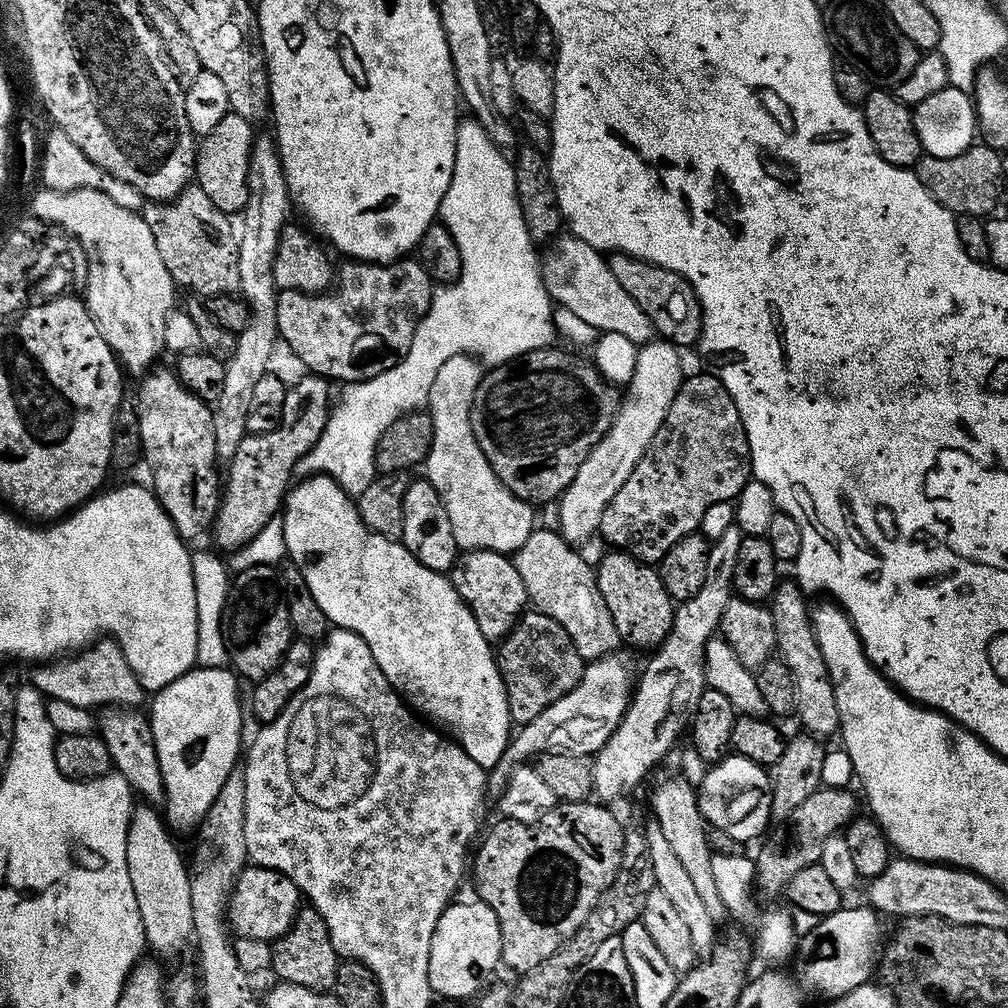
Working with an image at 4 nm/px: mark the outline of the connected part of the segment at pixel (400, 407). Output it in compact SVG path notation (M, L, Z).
M475 118L461 119L456 126L456 157L454 158L454 174L450 178L450 186L446 190L446 194L440 203L438 213L439 219L450 230L450 234L454 234L454 242L458 242L458 250L461 251L461 276L457 278L455 284L440 286L433 291L432 305L428 308L428 313L421 319L420 325L414 330L414 338L410 342L410 350L405 356L400 359L394 366L390 366L390 370L386 370L382 374L378 374L369 380L358 380L347 385L348 388L340 396L340 401L331 405L328 413L328 421L322 430L322 434L318 438L315 446L309 450L306 457L306 464L309 464L309 469L319 470L321 473L327 474L335 478L336 481L344 487L344 491L349 496L356 498L362 490L366 490L366 486L370 486L370 482L375 480L378 473L376 470L376 447L378 446L378 438L386 430L386 426L390 426L398 417L405 416L408 412L415 412L423 409L428 403L428 391L436 377L438 366L442 366L442 362L446 362L446 358L454 358L455 356L475 356L479 358L485 365L495 366L497 364L509 364L511 360L516 360L522 354L533 352L539 348L551 348L554 341L557 339L558 333L555 328L555 323L552 320L554 301L548 295L541 267L538 265L538 252L534 249L534 242L528 237L528 227L522 218L522 210L518 206L518 198L516 197L516 170L511 159L508 160L497 147L494 141L488 137L486 130Z

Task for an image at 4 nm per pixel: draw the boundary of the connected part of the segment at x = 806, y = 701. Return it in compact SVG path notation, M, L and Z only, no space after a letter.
M788 578L788 581L777 583L776 591L770 597L770 607L774 618L774 634L776 635L776 652L779 659L783 660L784 665L790 670L794 678L794 698L796 699L795 719L800 719L800 724L805 733L817 738L825 738L837 731L840 726L840 715L838 714L838 702L834 698L832 689L832 679L828 676L828 667L822 658L822 650L818 646L818 638L812 629L812 613L810 604L807 604L805 593L802 591L795 579Z

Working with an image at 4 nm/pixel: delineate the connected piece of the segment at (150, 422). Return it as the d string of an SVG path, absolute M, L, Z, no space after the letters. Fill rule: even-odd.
M175 371L155 372L140 388L142 460L145 465L148 463L152 475L150 487L156 493L156 501L166 510L180 538L190 542L213 525L220 509L222 476L216 473L213 409L209 401L200 400L186 390Z

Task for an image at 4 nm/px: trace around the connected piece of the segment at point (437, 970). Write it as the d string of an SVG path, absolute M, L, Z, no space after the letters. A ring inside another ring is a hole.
M479 898L464 900L461 904L449 903L438 918L434 938L430 942L430 986L437 997L449 996L452 1000L464 1000L475 997L485 987L488 975L495 970L500 959L500 931L498 918L494 918L494 910L486 906Z

